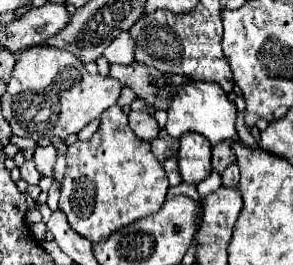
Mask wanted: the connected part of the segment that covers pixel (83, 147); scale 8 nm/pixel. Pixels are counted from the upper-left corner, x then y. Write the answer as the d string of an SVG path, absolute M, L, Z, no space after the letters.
M113 105L103 111L101 125L89 141L75 141L67 147L67 173L61 183L59 207L67 213L73 231L97 243L109 233L159 211L167 189L167 173L151 153L151 145L133 133L129 117Z

